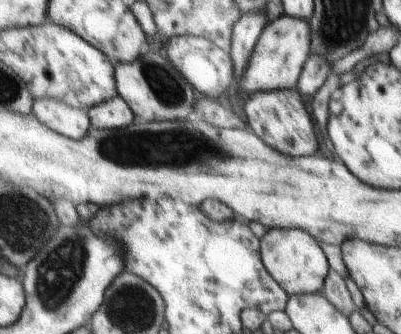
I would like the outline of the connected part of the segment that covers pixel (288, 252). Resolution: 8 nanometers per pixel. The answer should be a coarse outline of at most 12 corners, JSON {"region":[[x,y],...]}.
{"region":[[269,229],[266,266],[290,295],[322,290],[328,260],[304,229]]}

